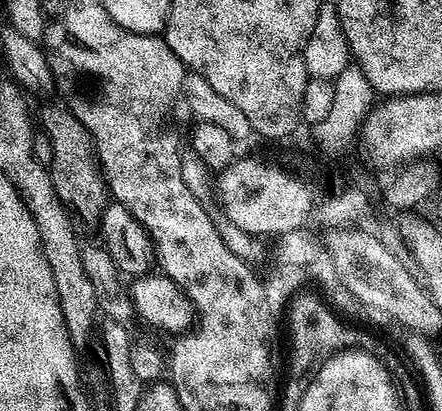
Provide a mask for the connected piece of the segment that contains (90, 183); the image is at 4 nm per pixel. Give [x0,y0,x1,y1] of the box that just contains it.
[37,104,109,226]

